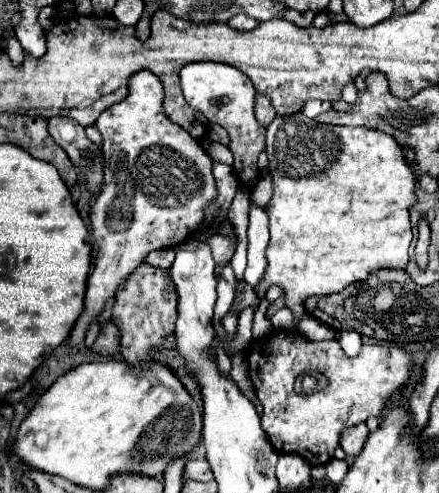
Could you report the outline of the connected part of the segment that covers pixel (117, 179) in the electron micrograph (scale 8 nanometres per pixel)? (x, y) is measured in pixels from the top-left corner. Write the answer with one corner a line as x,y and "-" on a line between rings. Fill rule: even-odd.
137,71
129,79
129,95
121,103
107,107
97,119
95,127
103,137
103,155
105,155
105,171
103,171
103,187
91,205
91,233
97,241
97,257
93,273
89,275
89,289
85,295
85,309
79,315
73,333
71,345
83,341
89,323
101,313
105,301
115,295
119,285
129,277
129,271
135,271
145,259
149,251
167,249
183,243
203,221
203,207
213,199
215,179
211,175
211,157
203,151
203,147
179,125
171,123
167,115
163,115
163,85
151,71

